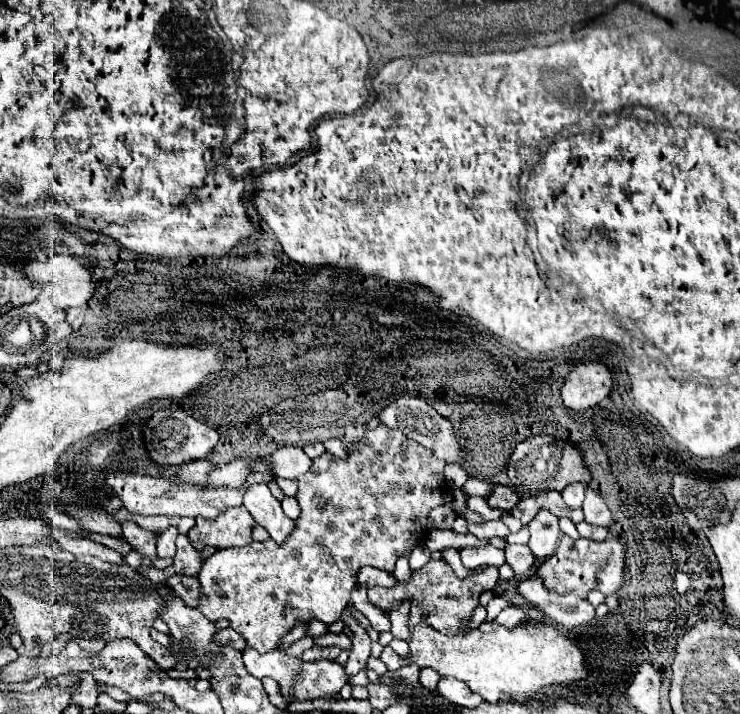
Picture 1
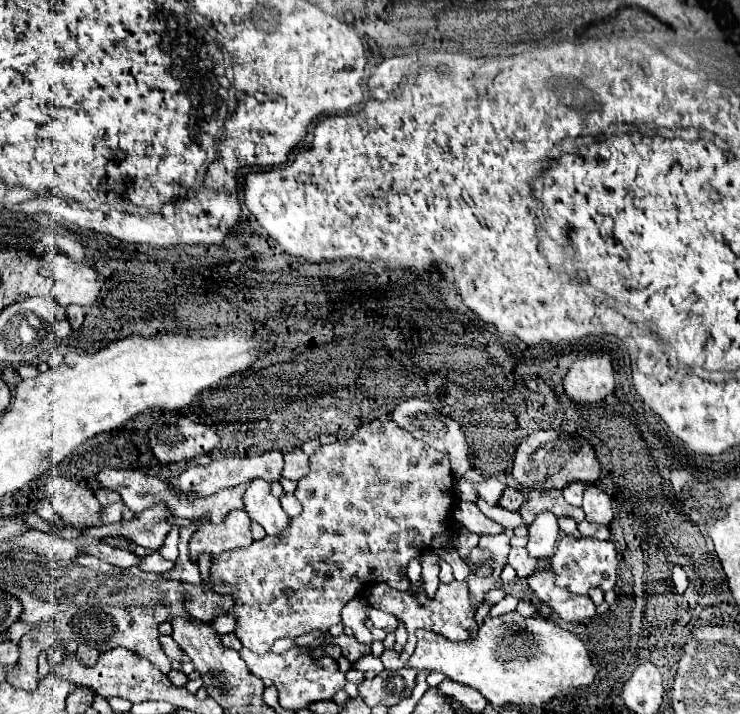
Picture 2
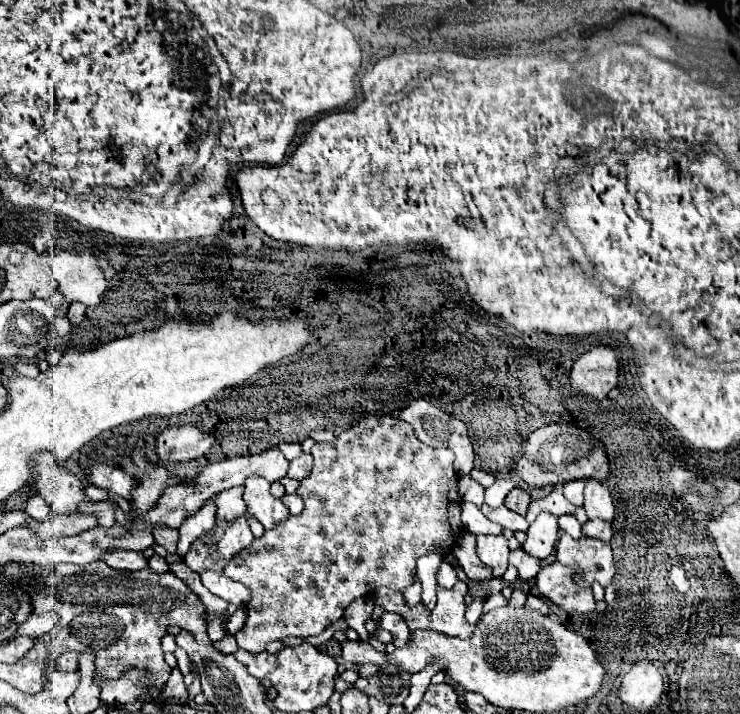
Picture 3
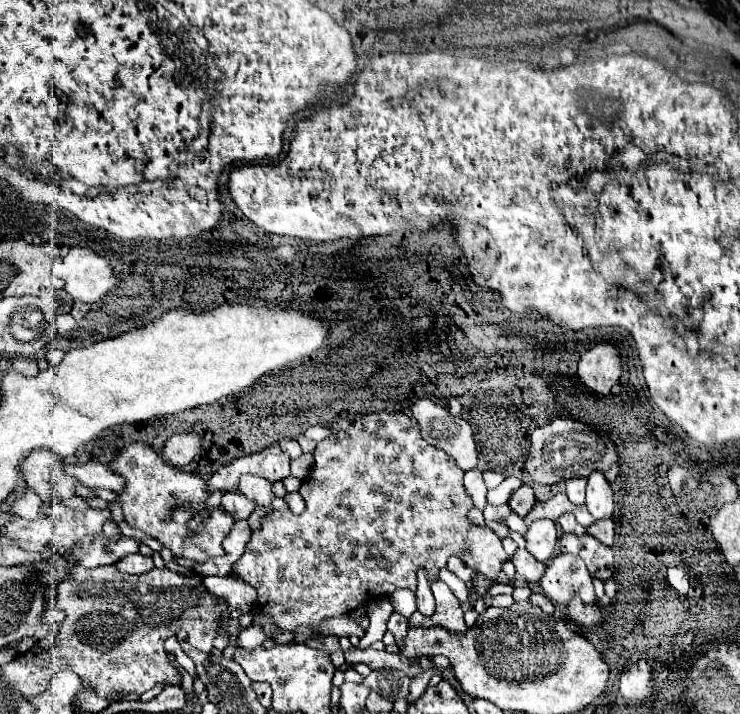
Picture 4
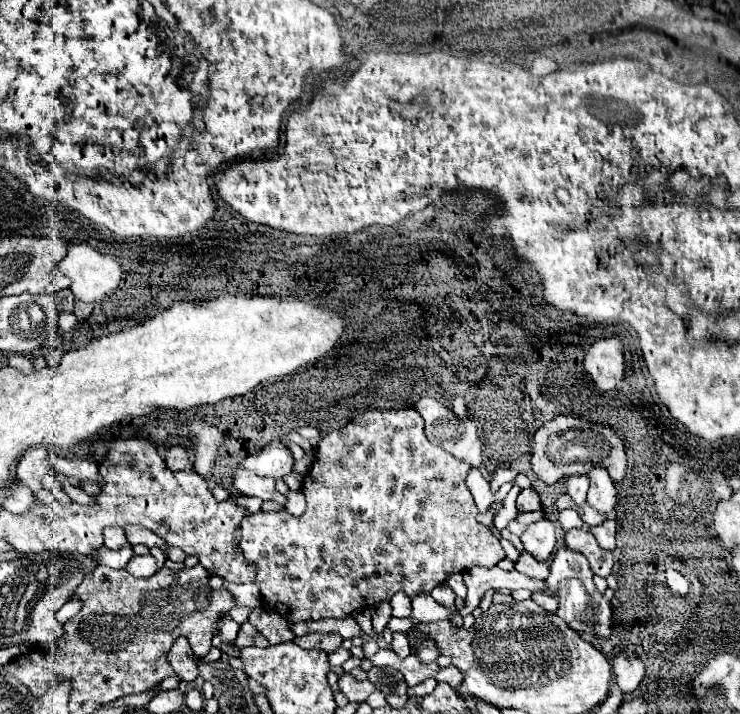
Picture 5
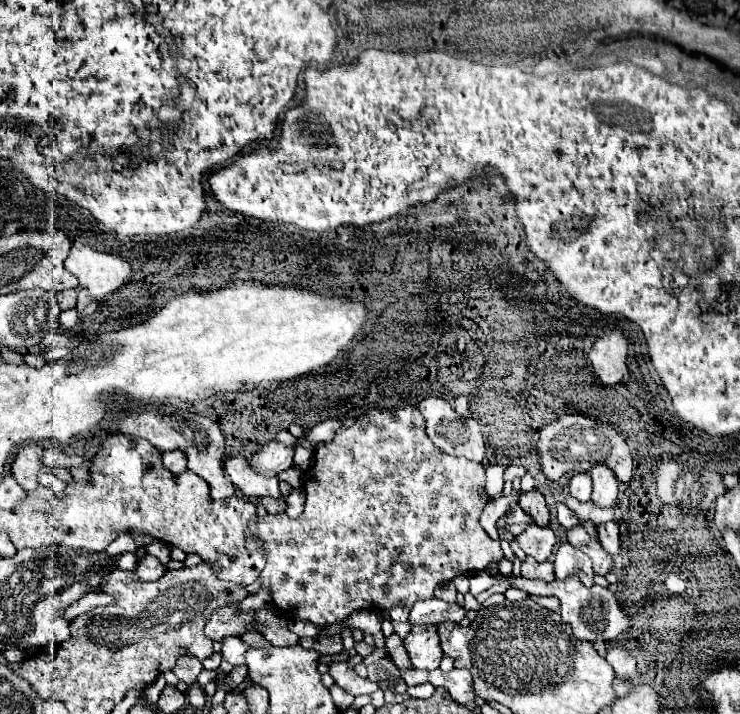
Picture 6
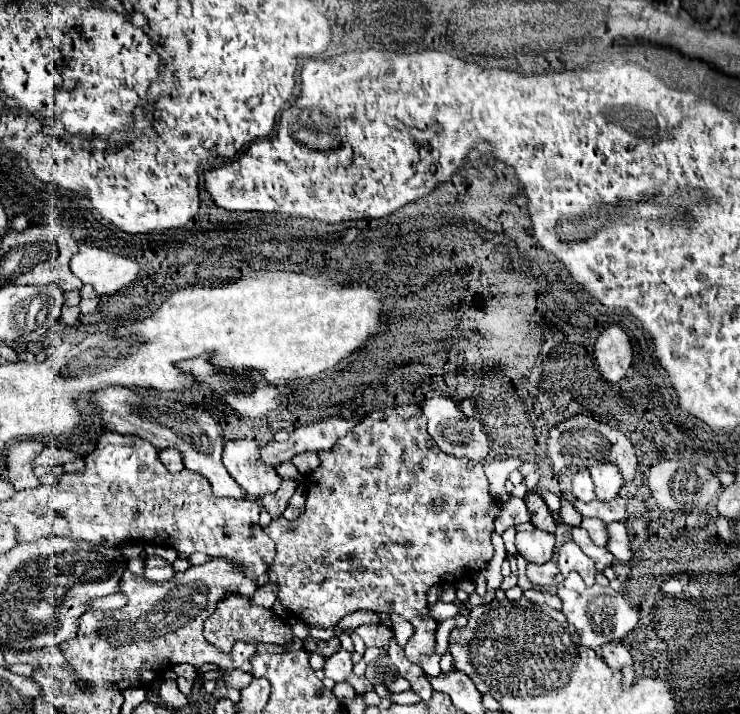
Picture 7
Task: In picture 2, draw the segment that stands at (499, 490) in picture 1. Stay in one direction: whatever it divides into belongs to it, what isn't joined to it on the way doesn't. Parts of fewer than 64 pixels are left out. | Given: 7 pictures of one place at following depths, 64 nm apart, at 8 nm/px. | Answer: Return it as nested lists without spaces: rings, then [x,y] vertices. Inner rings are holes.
[[[504,488],[502,496],[498,498],[498,506],[506,508],[506,510],[512,510],[512,512],[516,512],[522,502],[524,502],[524,496],[514,488]]]

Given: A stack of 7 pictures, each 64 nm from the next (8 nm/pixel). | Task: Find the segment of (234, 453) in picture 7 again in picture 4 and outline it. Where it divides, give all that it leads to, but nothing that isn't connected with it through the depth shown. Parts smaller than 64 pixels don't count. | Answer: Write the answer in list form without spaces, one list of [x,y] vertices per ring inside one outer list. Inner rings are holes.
[[[244,474],[240,476],[240,484],[238,484],[238,490],[256,502],[258,508],[266,510],[266,514],[272,514],[276,510],[286,510],[288,504],[282,500],[282,498],[276,498],[272,494],[272,484],[260,476],[254,476],[254,474]]]

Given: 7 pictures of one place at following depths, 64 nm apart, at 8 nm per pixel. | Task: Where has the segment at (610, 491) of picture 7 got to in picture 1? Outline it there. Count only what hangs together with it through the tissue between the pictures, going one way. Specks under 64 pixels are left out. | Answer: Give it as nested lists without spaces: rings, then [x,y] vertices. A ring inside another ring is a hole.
[[[586,490],[586,500],[584,500],[582,510],[586,514],[586,522],[588,524],[608,528],[610,522],[612,522],[612,514],[610,514],[606,502],[594,490]]]

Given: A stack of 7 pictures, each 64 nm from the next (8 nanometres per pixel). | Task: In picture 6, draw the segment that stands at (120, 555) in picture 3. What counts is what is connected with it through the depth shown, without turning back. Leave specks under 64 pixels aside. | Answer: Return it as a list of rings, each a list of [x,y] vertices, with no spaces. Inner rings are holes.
[[[146,554],[142,560],[138,560],[138,564],[134,568],[134,574],[140,580],[158,580],[164,572],[166,572],[166,566],[162,566],[160,560],[150,554]]]

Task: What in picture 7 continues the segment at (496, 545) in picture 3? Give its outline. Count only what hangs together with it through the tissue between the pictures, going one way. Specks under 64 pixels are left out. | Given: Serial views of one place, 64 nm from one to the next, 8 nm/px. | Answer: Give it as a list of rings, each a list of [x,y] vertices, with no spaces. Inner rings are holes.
[[[416,404],[402,406],[402,408],[388,408],[388,410],[374,410],[368,414],[356,428],[352,428],[342,440],[338,440],[330,450],[318,452],[320,456],[320,466],[306,476],[306,510],[304,514],[290,522],[286,518],[272,518],[268,526],[264,526],[266,534],[274,540],[276,544],[276,558],[268,566],[268,578],[278,586],[278,602],[292,610],[290,606],[296,606],[296,616],[304,620],[310,626],[316,628],[334,628],[340,618],[346,614],[358,612],[358,610],[372,610],[372,612],[396,612],[410,620],[414,624],[414,634],[410,642],[406,644],[404,652],[406,658],[414,664],[418,664],[428,676],[438,676],[440,674],[440,654],[436,654],[436,622],[428,618],[426,614],[426,594],[430,592],[432,586],[442,584],[442,582],[454,582],[460,578],[468,578],[482,570],[494,556],[494,546],[490,540],[490,534],[494,530],[494,518],[498,516],[498,504],[488,492],[488,480],[484,476],[484,466],[480,462],[472,462],[468,458],[454,458],[444,454],[434,440],[430,440],[426,432],[426,420],[424,414]]]

